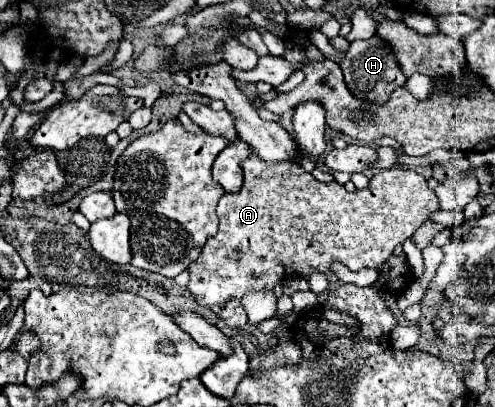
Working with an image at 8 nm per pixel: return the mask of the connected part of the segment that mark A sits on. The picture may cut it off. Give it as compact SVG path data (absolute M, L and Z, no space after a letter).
M253 154L249 160L243 162L243 174L245 174L245 180L243 180L243 188L239 192L233 192L233 194L225 194L219 204L217 204L217 216L219 216L219 232L217 236L213 236L213 240L209 240L209 244L205 244L201 256L189 266L189 272L191 272L191 280L187 284L187 290L197 298L197 302L201 306L207 306L209 310L213 310L217 316L221 316L225 320L227 326L233 326L233 328L243 328L247 324L247 314L241 306L241 296L249 290L263 290L263 288L273 288L277 280L285 276L305 276L307 272L311 270L319 270L319 272L327 272L329 270L329 264L333 260L341 260L347 268L351 268L353 272L361 270L361 268L379 268L395 250L397 244L403 244L427 218L431 212L435 212L439 208L439 200L435 196L435 192L429 188L427 184L427 178L415 170L405 170L405 168L389 168L389 170L381 170L379 174L375 174L369 182L369 188L363 188L363 190L355 190L355 192L347 192L341 184L337 182L319 182L315 180L309 172L305 172L301 166L287 166L287 164L265 164L257 154Z

